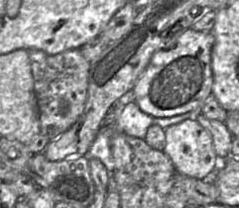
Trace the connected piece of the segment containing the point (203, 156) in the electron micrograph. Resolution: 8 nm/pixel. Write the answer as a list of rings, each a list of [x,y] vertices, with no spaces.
[[[186,119],[165,129],[163,152],[177,173],[188,177],[208,179],[219,167],[211,135],[194,119]]]

